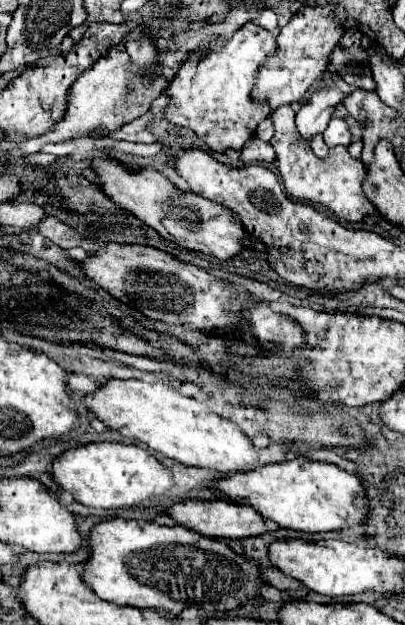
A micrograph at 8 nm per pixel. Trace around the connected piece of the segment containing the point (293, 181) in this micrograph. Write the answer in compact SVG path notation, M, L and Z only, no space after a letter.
M282 106L270 114L274 122L274 136L270 140L276 160L278 160L278 170L284 182L286 192L298 200L298 202L310 202L310 204L320 204L328 208L340 222L362 222L368 218L372 212L376 212L374 204L366 198L362 190L362 182L366 178L366 166L362 160L356 160L350 156L346 146L336 146L330 148L328 158L320 160L314 156L314 152L308 146L296 144L298 132L294 124L294 110L290 106Z

